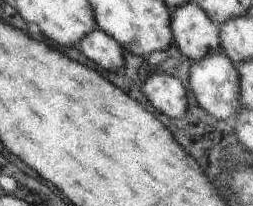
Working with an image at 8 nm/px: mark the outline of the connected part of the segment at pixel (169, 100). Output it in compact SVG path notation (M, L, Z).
M153 74L144 81L142 91L148 101L170 119L182 119L186 115L186 105L190 107L182 82L174 76Z

